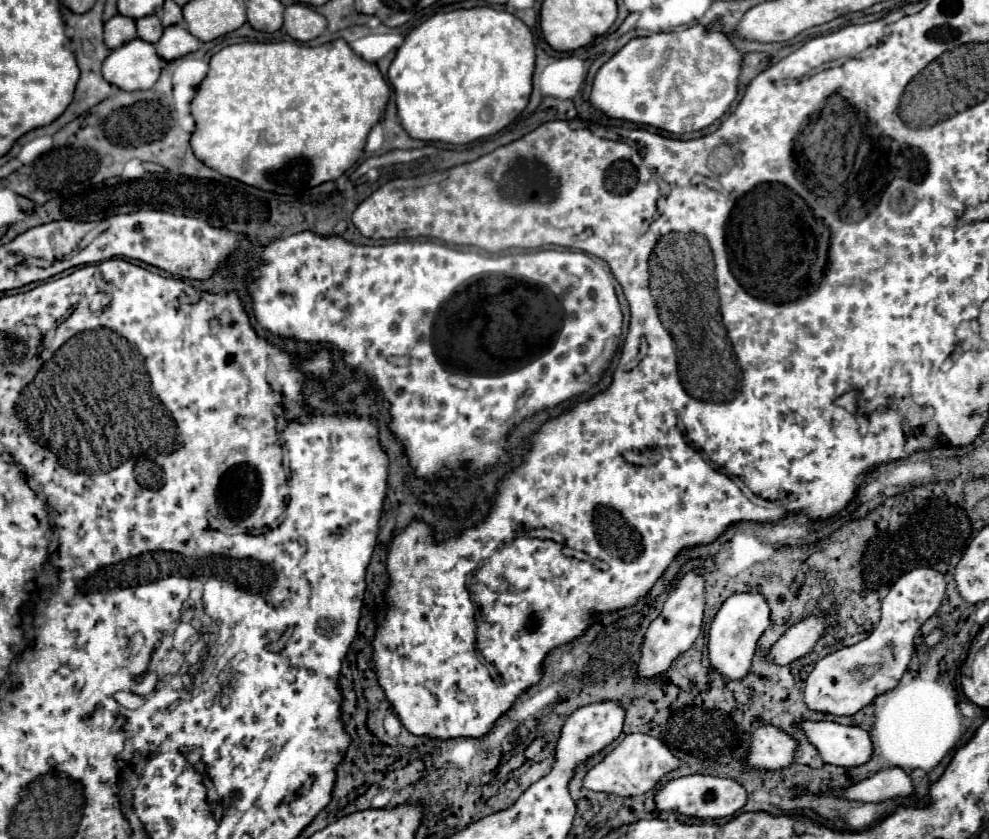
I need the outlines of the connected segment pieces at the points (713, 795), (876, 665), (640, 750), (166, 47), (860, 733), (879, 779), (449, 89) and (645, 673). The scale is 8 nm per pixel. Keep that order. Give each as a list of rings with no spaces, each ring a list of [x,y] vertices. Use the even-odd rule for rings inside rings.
[[[682,776],[666,782],[656,794],[654,794],[656,810],[660,812],[678,812],[692,818],[704,818],[704,820],[718,820],[728,818],[736,814],[746,804],[746,790],[728,778],[716,778],[716,776]]]
[[[916,568],[900,576],[882,602],[882,616],[880,616],[876,630],[866,640],[824,656],[822,662],[818,662],[814,670],[808,674],[806,690],[804,690],[806,706],[816,712],[832,712],[834,716],[854,716],[858,710],[868,706],[876,696],[886,694],[892,688],[896,688],[900,678],[908,670],[910,658],[914,654],[914,636],[918,634],[920,626],[938,610],[944,598],[944,592],[946,592],[944,576],[934,568]]]
[[[628,734],[610,754],[606,754],[598,764],[588,768],[584,776],[584,786],[594,792],[638,796],[652,790],[664,774],[668,774],[678,766],[680,760],[658,738],[652,738],[648,734]]]
[[[174,24],[174,26],[164,28],[162,40],[158,40],[158,44],[154,44],[154,46],[156,46],[156,52],[160,58],[176,60],[190,52],[196,52],[200,46],[200,40],[190,36],[190,32],[184,26]]]
[[[804,722],[806,738],[816,746],[822,760],[834,766],[860,766],[872,756],[870,734],[858,726],[836,722]]]
[[[900,768],[880,770],[874,776],[846,788],[846,798],[858,800],[858,802],[884,802],[898,796],[914,798],[914,794],[916,792],[910,776]]]
[[[476,6],[470,10],[452,10],[430,16],[406,36],[388,70],[402,128],[416,140],[440,140],[448,144],[468,144],[500,132],[528,104],[532,92],[534,50],[534,38],[528,26],[504,10]]]
[[[694,568],[678,580],[676,588],[668,594],[668,600],[664,602],[660,616],[650,624],[650,628],[644,636],[644,644],[642,644],[638,676],[652,678],[652,676],[666,672],[668,666],[672,664],[672,660],[678,654],[686,652],[696,642],[696,638],[700,634],[702,618],[704,618],[704,576],[702,576],[700,568]]]

